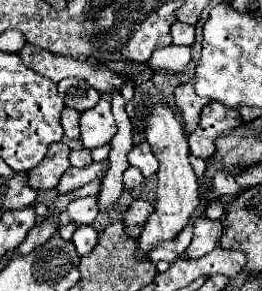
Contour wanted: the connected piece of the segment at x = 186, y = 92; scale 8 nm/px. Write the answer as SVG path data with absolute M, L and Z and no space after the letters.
M194 79L182 83L176 87L174 91L176 95L176 105L180 109L180 115L184 117L184 125L186 125L186 131L192 133L200 121L200 113L202 109L210 103L210 99L204 99L204 97L198 97L196 91L194 91Z

